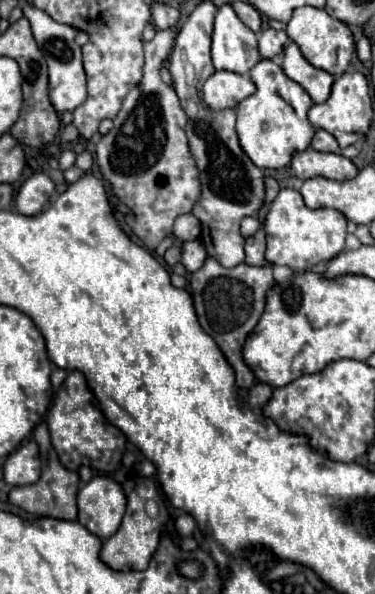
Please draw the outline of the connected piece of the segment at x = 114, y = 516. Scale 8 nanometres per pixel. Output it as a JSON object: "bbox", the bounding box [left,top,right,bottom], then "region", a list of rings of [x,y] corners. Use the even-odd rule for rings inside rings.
{"bbox":[78,477,124,539],"region":[[[94,477],[78,491],[78,521],[100,539],[116,533],[124,511],[122,487],[110,477]]]}

